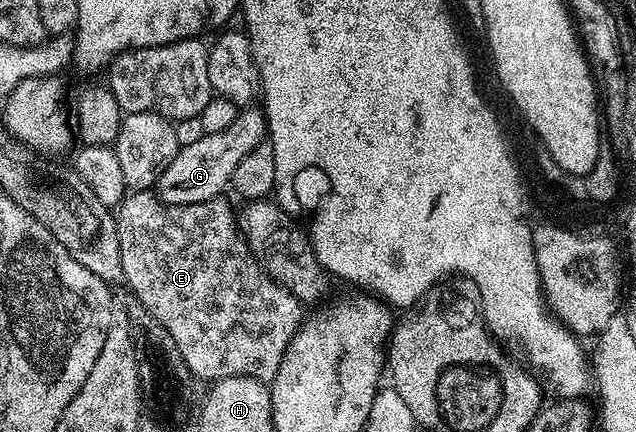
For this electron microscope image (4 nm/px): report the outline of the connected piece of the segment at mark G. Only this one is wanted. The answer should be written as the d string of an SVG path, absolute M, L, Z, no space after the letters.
M261 107L253 108L242 108L229 126L214 133L206 133L199 139L199 143L180 146L175 159L171 159L157 180L156 196L167 205L190 205L222 196L230 188L235 167L239 167L239 162L266 140L265 110Z

